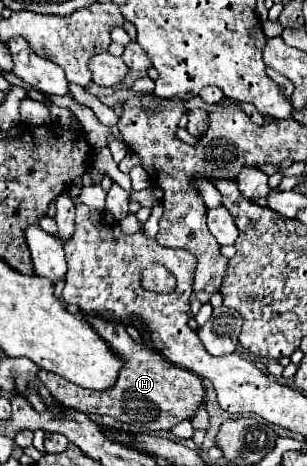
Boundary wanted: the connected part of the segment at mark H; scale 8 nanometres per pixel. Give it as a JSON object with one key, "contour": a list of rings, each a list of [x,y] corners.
{"contour":[[[79,313],[79,315],[123,361],[123,367],[119,369],[119,377],[115,385],[109,387],[107,391],[83,389],[79,385],[73,385],[71,381],[65,381],[55,373],[39,371],[39,381],[51,391],[51,395],[59,403],[63,403],[65,407],[75,407],[77,411],[83,411],[87,415],[107,415],[121,421],[123,425],[135,429],[147,429],[147,431],[169,431],[179,421],[191,419],[195,415],[195,409],[205,395],[201,379],[195,373],[173,365],[161,353],[149,347],[145,341],[133,339],[121,323],[107,321],[107,319],[93,319],[93,315],[87,313]]]}

